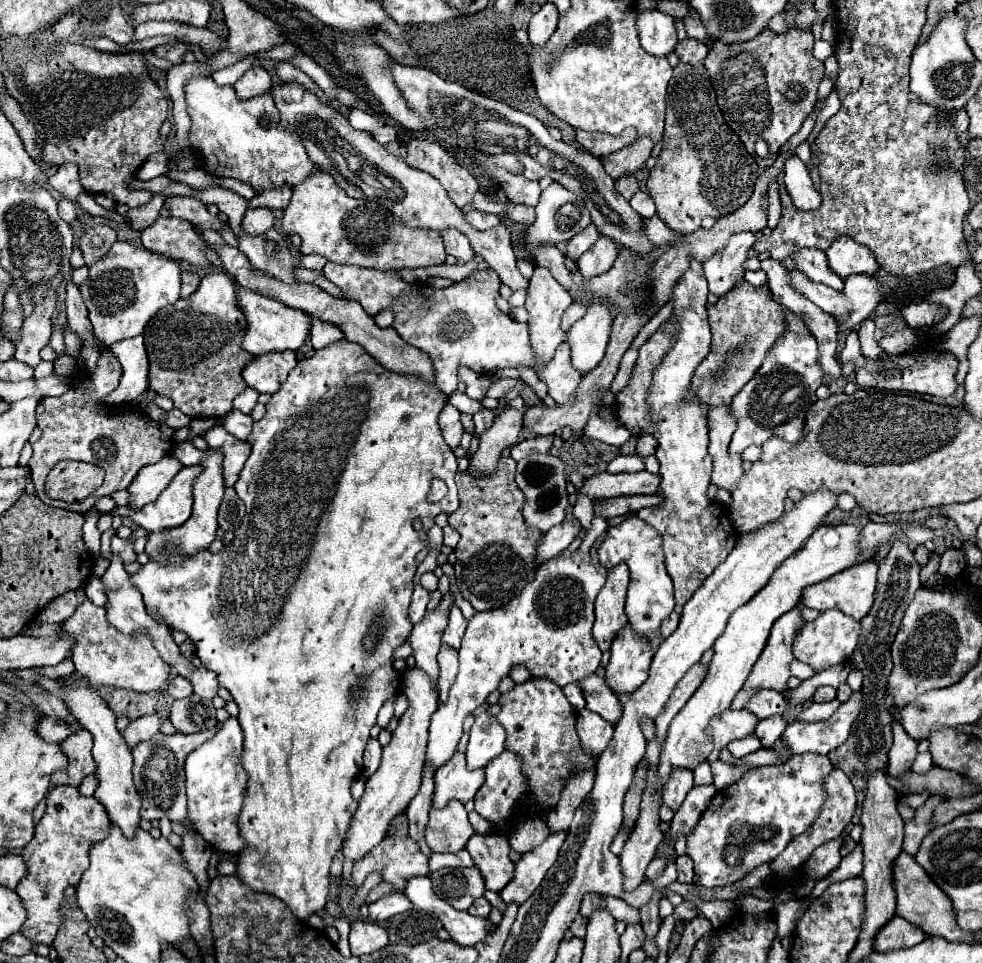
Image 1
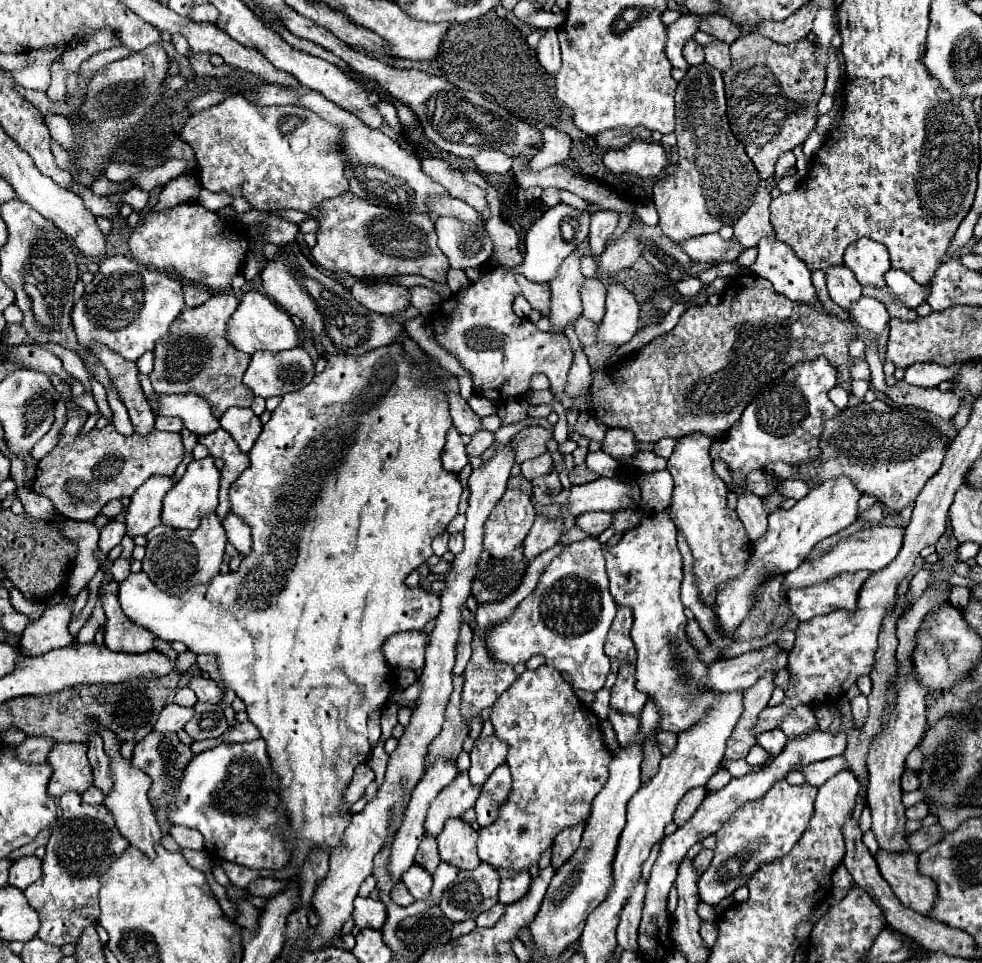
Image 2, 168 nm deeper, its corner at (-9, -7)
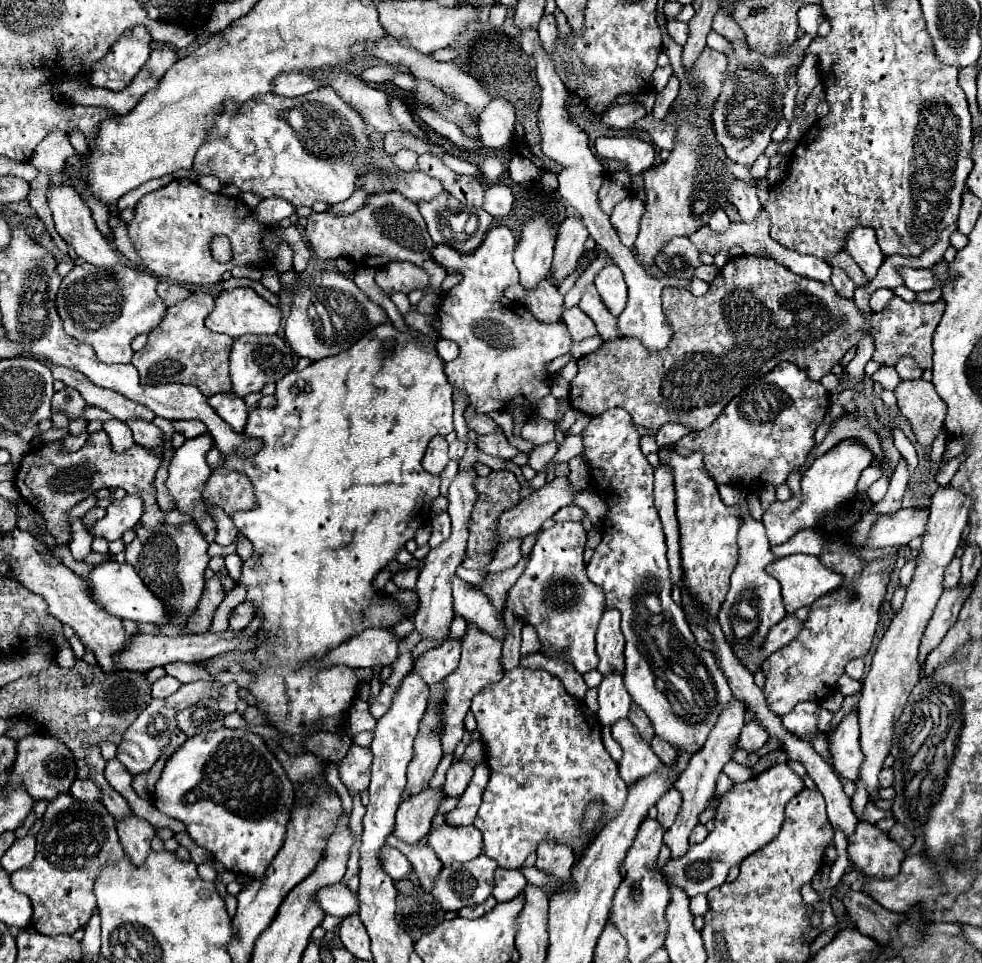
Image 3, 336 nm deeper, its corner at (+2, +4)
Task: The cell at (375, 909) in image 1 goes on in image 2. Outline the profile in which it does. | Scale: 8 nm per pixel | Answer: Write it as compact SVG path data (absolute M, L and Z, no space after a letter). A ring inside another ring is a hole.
M355 897L355 909L353 909L353 921L357 927L371 927L381 929L385 923L385 907L381 901L375 899L363 899Z

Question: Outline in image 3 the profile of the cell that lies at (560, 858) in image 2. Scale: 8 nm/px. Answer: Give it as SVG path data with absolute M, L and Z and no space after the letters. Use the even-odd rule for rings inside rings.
M544 842L538 846L536 850L538 860L536 860L536 868L540 872L548 872L554 874L558 880L568 880L570 878L570 868L574 866L574 850L568 848L562 842Z

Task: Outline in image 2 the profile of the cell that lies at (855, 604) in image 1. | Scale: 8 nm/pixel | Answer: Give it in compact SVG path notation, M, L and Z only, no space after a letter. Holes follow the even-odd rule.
M857 571L857 573L837 575L835 579L815 583L809 587L789 589L787 599L791 613L799 621L809 621L817 615L829 615L831 611L837 609L853 611L859 587L869 575L871 575L869 571Z

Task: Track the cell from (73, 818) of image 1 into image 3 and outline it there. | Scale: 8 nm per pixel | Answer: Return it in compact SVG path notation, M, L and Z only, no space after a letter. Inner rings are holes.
M68 794L56 796L42 818L42 828L36 834L36 858L28 868L20 868L12 874L12 886L26 894L32 900L32 922L30 926L42 934L56 936L56 934L74 934L78 928L84 928L86 922L92 916L92 910L96 908L96 896L94 896L94 880L100 872L100 868L108 862L118 862L124 856L122 844L116 834L116 820L106 812L104 804L94 802L82 802L72 800Z

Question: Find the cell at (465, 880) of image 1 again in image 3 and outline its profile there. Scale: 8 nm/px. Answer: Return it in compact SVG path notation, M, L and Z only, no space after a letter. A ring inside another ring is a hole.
M480 854L468 864L452 864L442 868L432 896L444 910L458 912L464 906L484 902L494 888L494 870L498 864Z

